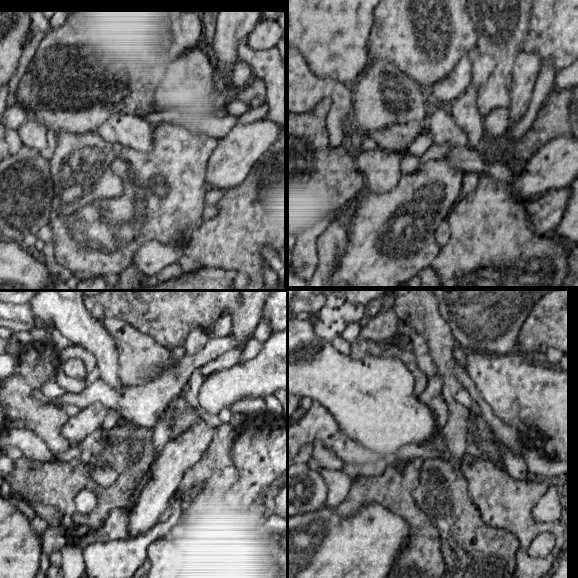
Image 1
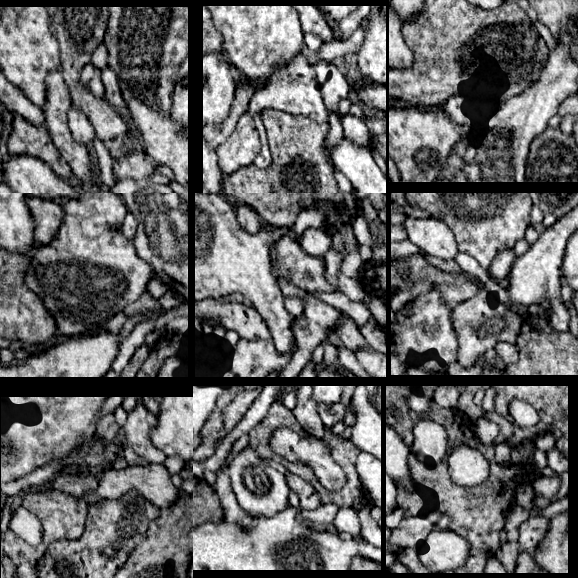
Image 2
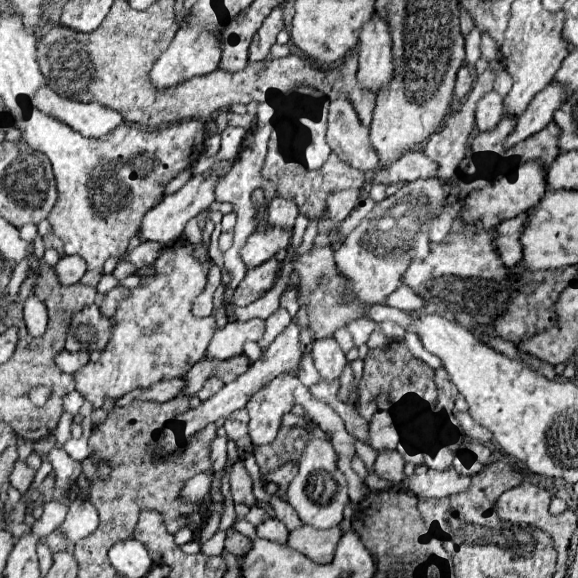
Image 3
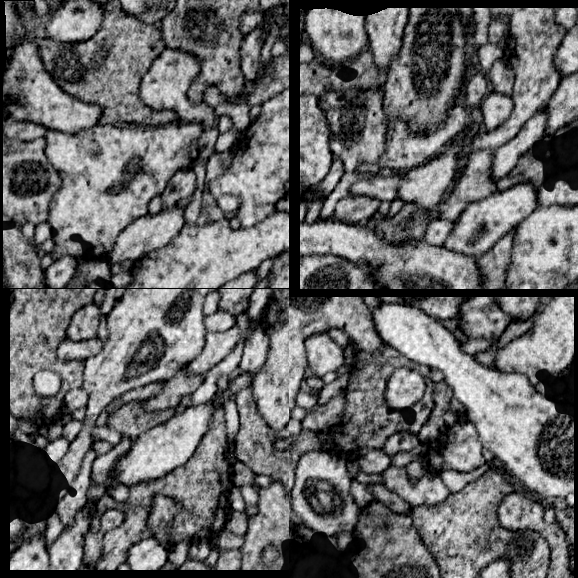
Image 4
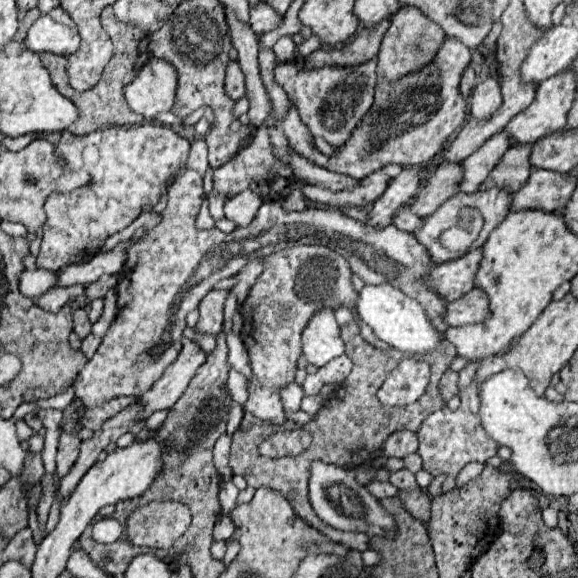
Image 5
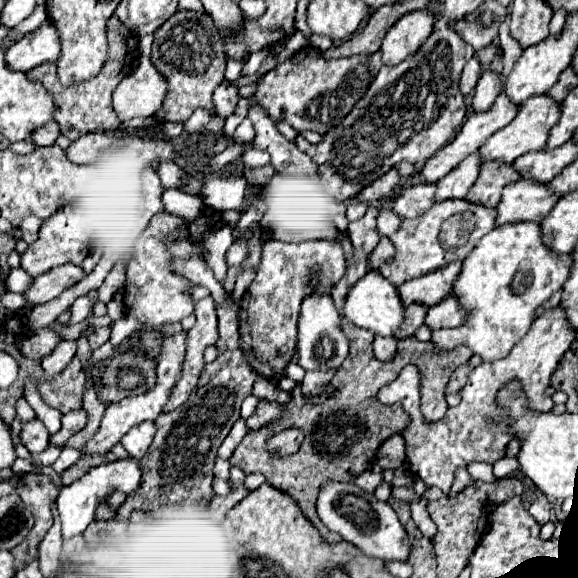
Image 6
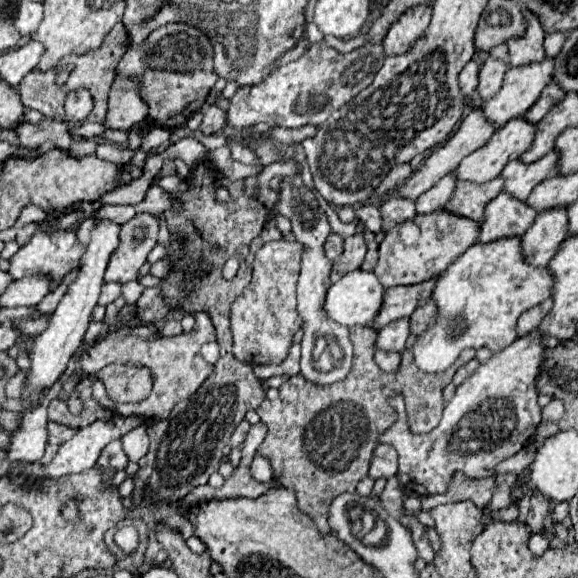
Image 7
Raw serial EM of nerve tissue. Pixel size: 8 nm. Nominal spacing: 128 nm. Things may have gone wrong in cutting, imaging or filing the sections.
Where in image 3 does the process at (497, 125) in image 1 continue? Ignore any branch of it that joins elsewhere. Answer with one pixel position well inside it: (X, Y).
(489, 113)

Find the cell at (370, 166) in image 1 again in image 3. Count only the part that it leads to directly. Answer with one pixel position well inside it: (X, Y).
(421, 3)

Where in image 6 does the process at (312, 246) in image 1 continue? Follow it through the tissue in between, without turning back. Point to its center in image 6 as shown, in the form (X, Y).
(205, 333)

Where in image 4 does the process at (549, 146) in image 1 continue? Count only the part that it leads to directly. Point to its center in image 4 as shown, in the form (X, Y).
(486, 222)

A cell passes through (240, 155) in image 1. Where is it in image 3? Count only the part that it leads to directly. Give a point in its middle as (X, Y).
(166, 223)

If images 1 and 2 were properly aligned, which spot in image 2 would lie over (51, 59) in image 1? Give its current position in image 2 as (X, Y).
(524, 37)

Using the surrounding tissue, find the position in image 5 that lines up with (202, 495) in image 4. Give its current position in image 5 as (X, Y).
(193, 503)

